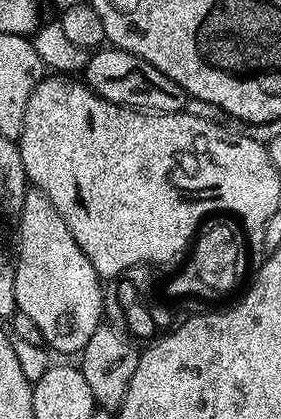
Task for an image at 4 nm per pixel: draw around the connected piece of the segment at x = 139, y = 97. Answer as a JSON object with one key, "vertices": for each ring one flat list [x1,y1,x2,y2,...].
{"vertices":[[102,46,90,55,83,69,83,80,96,96,107,102,146,112,179,112,187,99,183,86,167,78,163,70,155,70,155,66,143,62,143,58,112,46]]}

